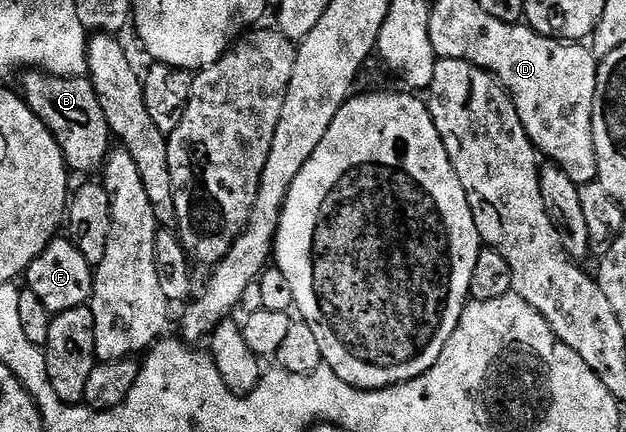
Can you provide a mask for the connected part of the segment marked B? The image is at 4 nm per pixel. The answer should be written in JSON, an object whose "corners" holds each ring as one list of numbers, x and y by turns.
{"corners":[[40,70,26,72,29,73,22,78,20,88,23,99,44,122,47,130,51,130,66,164,74,173,100,169,111,151,111,133,92,80,81,74,50,74]]}

